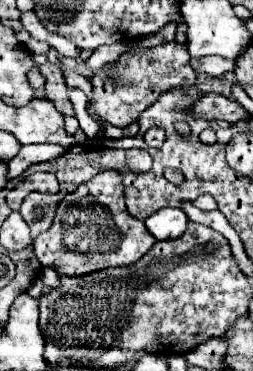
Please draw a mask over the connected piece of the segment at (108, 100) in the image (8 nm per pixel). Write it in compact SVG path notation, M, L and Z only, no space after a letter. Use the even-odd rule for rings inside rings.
M169 42L169 44L157 46L157 48L145 50L137 56L123 54L119 58L119 62L111 66L105 80L103 80L101 74L95 74L95 76L89 78L89 82L93 86L93 92L95 92L89 98L89 110L95 116L99 116L103 122L109 122L117 128L125 128L131 122L137 122L141 112L145 108L149 108L157 100L157 96L161 96L163 92L171 90L177 84L193 86L197 82L195 80L195 70L191 68L189 58L191 56L187 52L187 46L177 44L177 42Z

